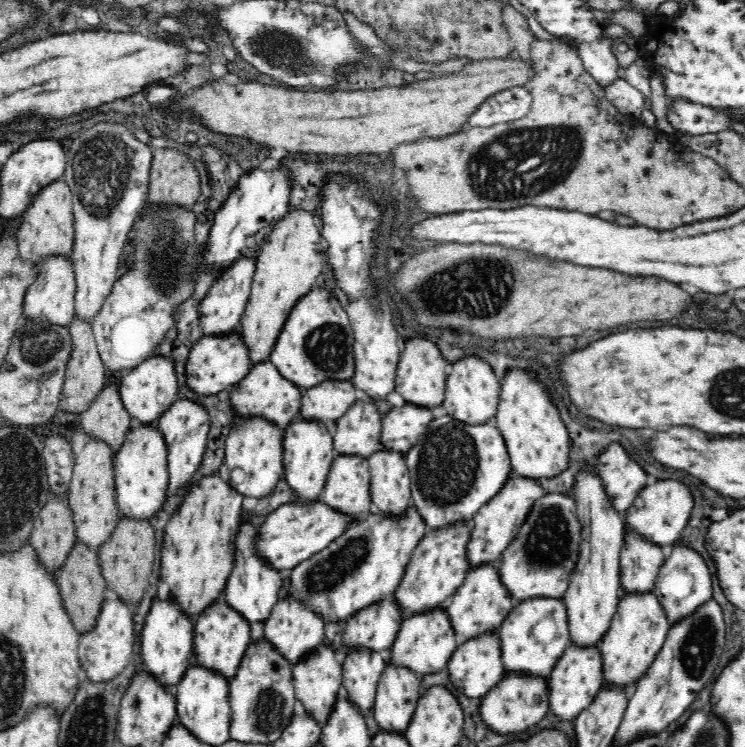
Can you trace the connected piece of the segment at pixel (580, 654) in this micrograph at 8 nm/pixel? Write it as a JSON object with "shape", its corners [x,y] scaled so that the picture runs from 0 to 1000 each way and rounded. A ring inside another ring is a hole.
{"shape":[[[761,867],[738,908],[734,908],[734,930],[738,953],[749,967],[770,967],[777,956],[799,938],[809,920],[808,890],[800,869]]]}

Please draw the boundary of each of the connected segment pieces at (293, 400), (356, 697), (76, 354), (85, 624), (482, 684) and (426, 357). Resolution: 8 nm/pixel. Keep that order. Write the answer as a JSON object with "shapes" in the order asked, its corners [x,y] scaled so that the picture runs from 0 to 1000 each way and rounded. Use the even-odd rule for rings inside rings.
{"shapes":[[[[362,483],[349,489],[348,493],[336,494],[332,503],[307,525],[313,560],[318,568],[349,562],[370,570],[372,574],[384,574],[399,561],[404,533],[405,525],[399,522],[389,510],[381,509]]],[[[489,871],[458,882],[463,937],[472,944],[472,949],[478,949],[478,954],[483,954],[483,960],[491,961],[503,948],[509,910],[519,894],[519,881],[511,874]]],[[[98,428],[93,436],[97,469],[90,482],[85,519],[81,527],[79,541],[86,554],[110,554],[122,546],[122,541],[134,533],[144,521],[146,503],[140,493],[137,481],[132,474],[130,461],[125,450],[122,436],[109,435],[109,431]]],[[[103,727],[89,756],[85,758],[83,766],[72,774],[72,780],[79,788],[81,803],[102,842],[102,847],[106,853],[115,853],[130,839],[138,815],[140,793],[144,787],[140,772],[134,768],[132,742],[119,739],[118,734]]],[[[666,849],[639,853],[616,862],[600,889],[601,913],[608,921],[623,929],[628,937],[648,937],[671,912],[679,908],[679,896],[671,878],[671,863]]],[[[556,452],[548,455],[537,471],[536,494],[530,506],[532,523],[537,526],[545,541],[553,542],[553,546],[574,549],[585,549],[595,542],[599,533],[599,493],[600,483],[585,469],[585,463],[580,458]]]]}

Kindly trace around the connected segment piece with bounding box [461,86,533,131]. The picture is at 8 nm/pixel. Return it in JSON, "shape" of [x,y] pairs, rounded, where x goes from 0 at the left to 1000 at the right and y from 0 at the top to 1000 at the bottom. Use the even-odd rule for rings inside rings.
{"shape":[[[691,115],[656,129],[626,158],[619,174],[655,171],[703,158],[713,146],[715,129],[703,115]]]}

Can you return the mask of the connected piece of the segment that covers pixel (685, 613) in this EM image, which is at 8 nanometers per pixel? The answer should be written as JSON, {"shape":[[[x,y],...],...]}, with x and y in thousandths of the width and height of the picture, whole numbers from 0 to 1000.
{"shape":[[[913,730],[903,731],[903,740],[891,751],[886,762],[875,795],[886,807],[891,825],[897,829],[897,841],[915,837],[922,827],[937,819],[956,801],[956,779],[948,755],[929,736]]]}

